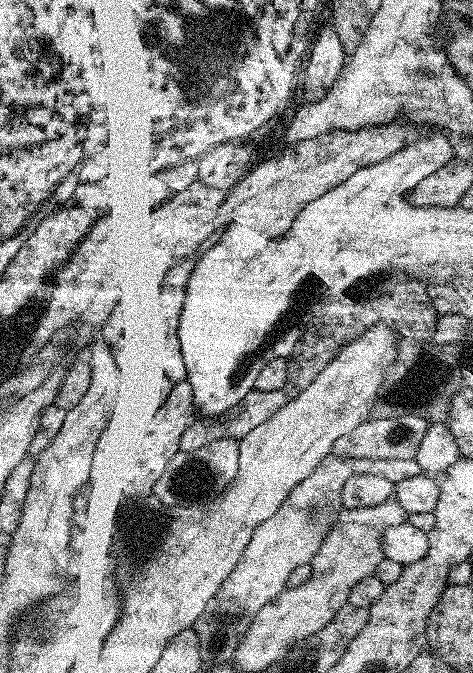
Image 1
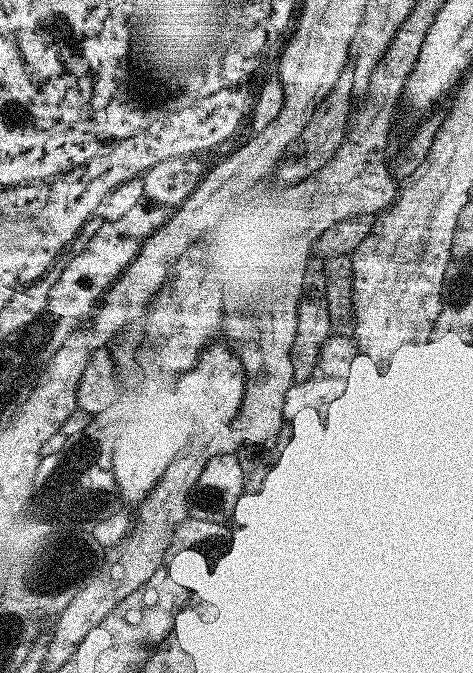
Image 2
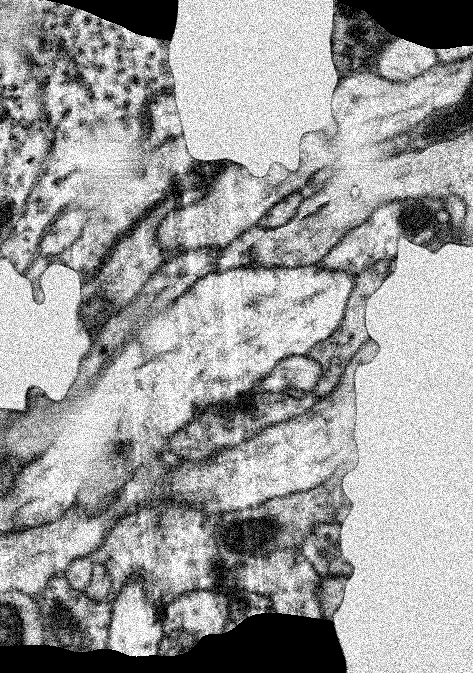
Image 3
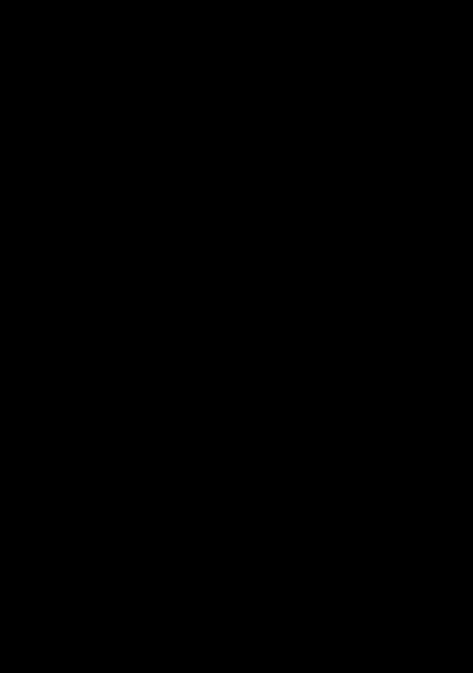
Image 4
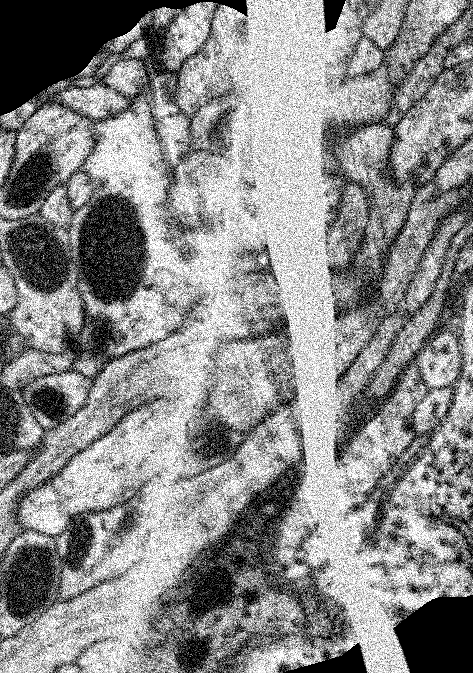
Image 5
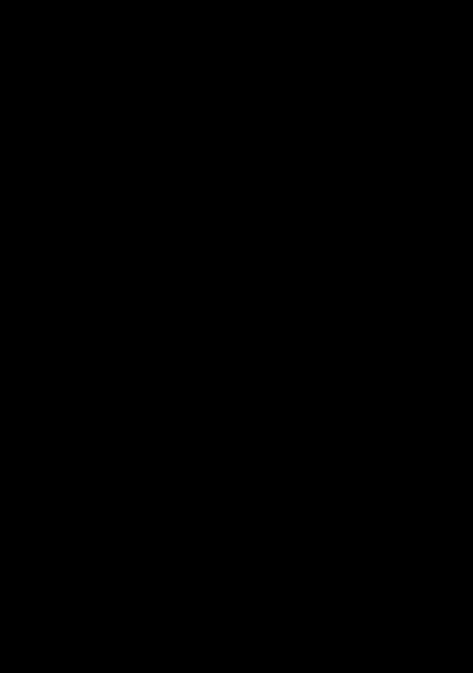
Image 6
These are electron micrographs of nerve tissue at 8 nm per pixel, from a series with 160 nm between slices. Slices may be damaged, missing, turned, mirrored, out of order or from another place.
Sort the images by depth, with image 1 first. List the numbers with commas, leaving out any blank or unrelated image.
1, 3, 2, 5

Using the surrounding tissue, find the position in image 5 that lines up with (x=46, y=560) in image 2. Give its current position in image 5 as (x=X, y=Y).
(x=36, y=584)

